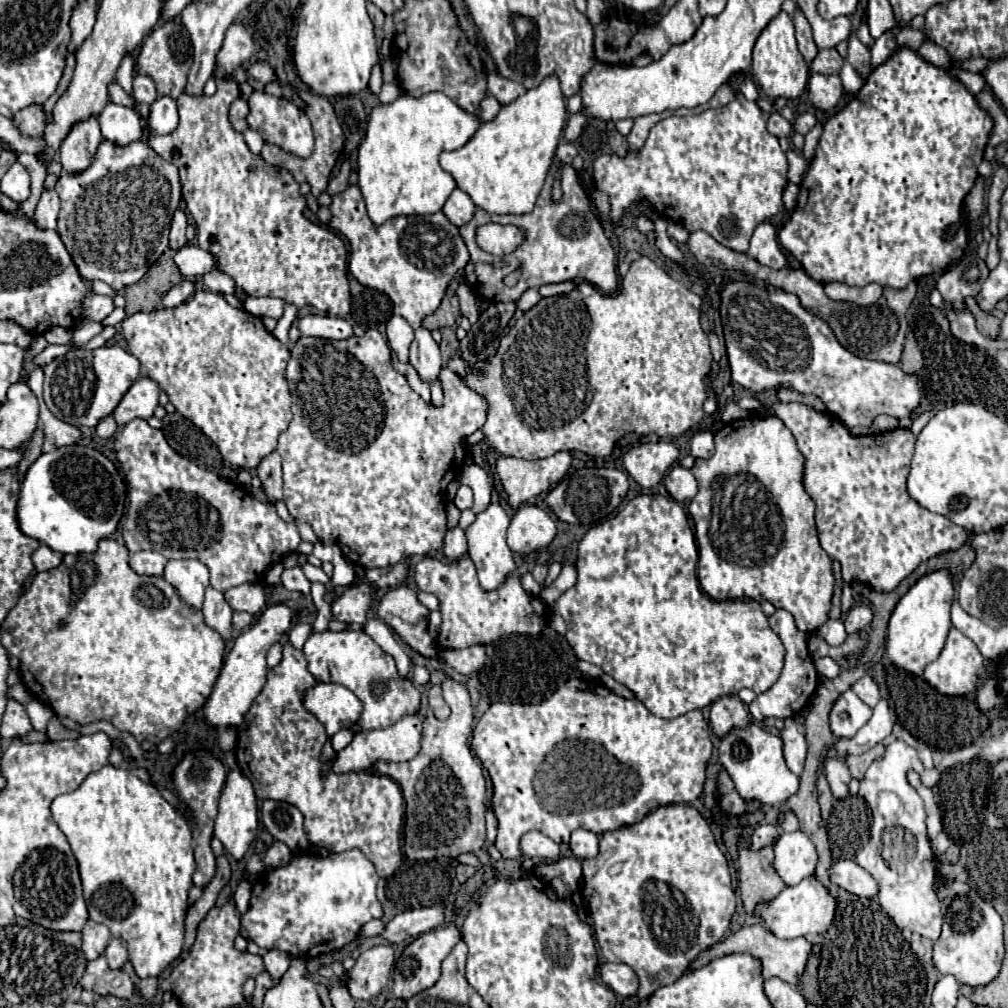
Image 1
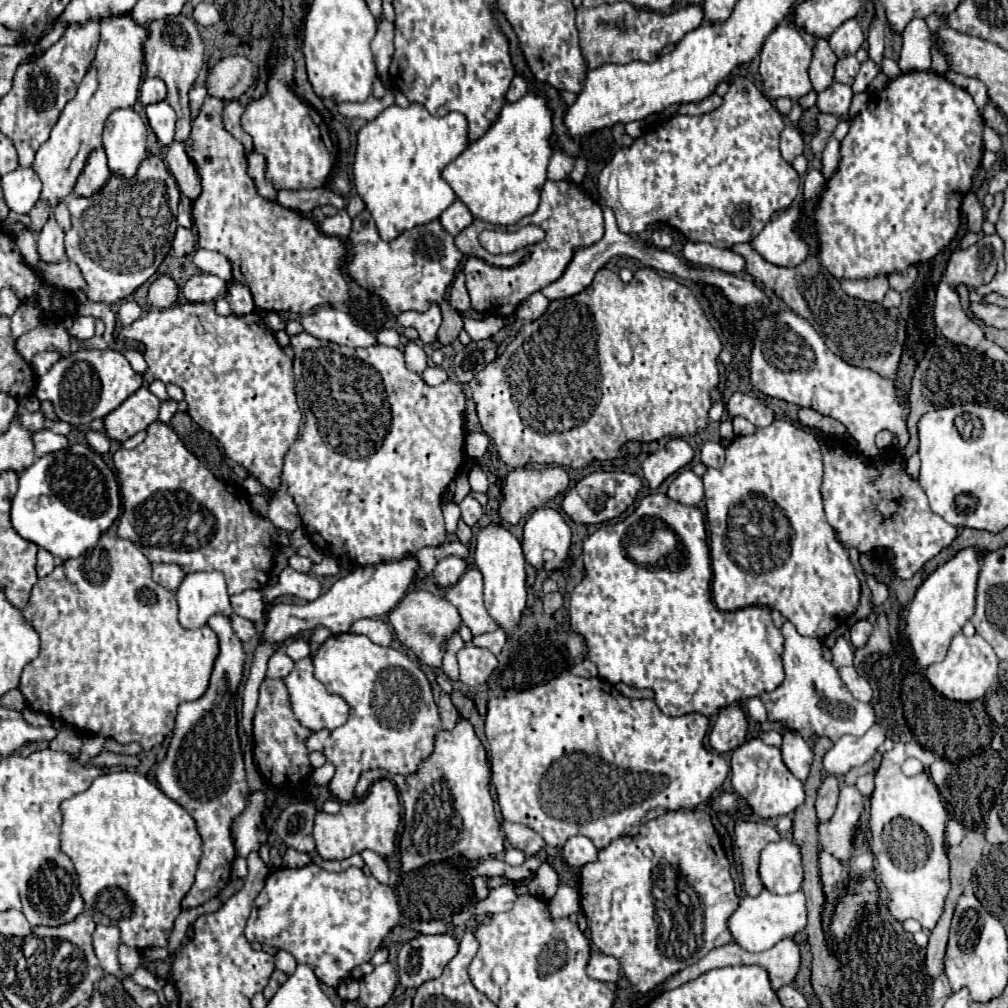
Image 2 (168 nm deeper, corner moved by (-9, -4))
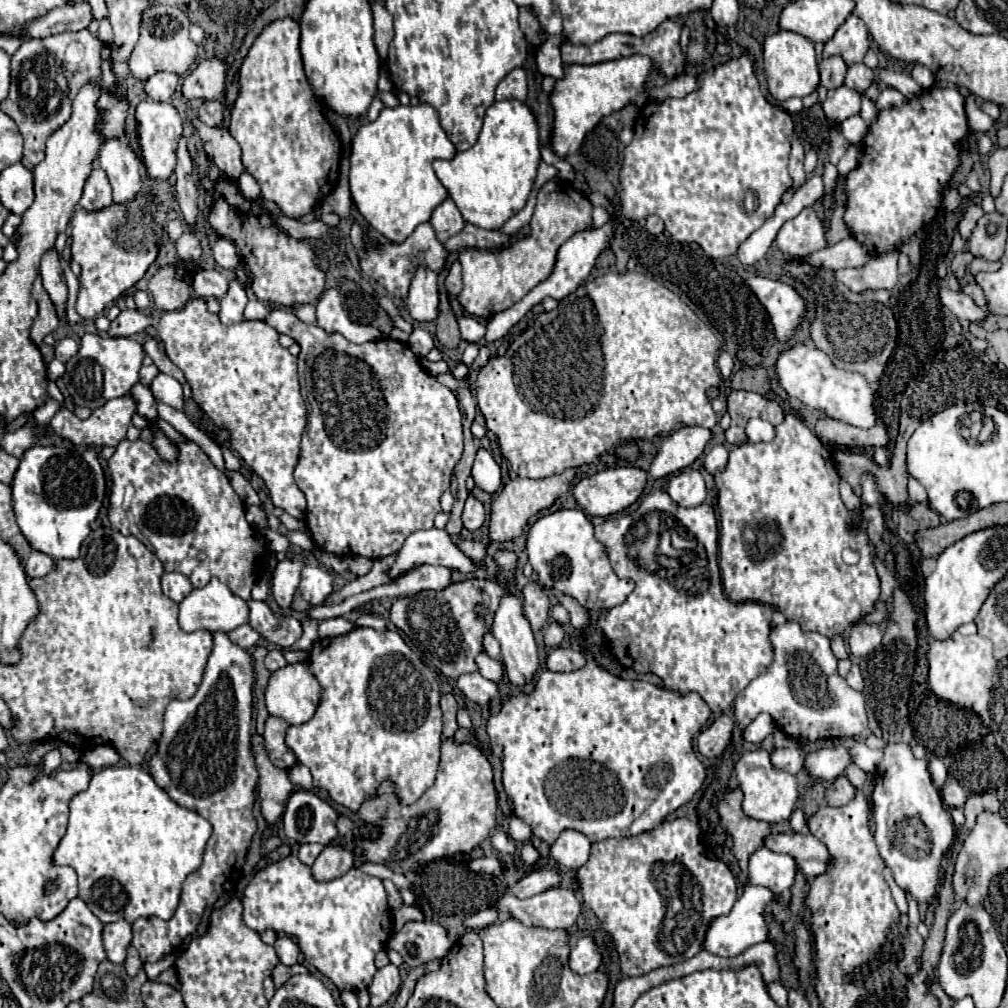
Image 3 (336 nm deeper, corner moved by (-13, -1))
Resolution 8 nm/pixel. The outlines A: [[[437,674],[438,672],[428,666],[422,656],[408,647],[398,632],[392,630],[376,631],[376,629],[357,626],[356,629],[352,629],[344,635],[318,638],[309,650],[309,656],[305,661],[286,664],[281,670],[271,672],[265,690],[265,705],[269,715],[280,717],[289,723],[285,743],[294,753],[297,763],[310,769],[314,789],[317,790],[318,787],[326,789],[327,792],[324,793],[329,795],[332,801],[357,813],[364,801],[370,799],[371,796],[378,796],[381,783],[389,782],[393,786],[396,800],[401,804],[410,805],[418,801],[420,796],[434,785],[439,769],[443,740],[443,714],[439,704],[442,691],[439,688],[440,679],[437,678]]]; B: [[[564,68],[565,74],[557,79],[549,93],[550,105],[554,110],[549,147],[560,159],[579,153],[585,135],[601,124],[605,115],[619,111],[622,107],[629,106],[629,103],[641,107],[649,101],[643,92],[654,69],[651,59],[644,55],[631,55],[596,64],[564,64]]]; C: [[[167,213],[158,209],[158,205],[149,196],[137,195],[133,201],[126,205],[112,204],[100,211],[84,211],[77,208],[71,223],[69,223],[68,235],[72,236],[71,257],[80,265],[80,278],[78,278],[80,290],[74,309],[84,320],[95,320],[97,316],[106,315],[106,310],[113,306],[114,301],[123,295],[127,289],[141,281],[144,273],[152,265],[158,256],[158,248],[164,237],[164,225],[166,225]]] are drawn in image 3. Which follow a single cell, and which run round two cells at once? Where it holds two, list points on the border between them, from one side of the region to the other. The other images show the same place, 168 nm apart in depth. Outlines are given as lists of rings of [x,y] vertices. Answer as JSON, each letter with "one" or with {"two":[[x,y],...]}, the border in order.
{"A":{"two":[[305,661],[307,670],[319,685],[320,698],[310,718],[299,724],[289,725]]},"B":"one","C":"one"}

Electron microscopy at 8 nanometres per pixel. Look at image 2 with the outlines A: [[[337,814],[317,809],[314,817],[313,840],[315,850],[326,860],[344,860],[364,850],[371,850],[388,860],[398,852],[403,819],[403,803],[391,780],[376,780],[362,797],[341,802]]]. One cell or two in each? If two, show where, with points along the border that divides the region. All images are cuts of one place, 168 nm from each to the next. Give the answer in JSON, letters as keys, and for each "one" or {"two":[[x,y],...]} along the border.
{"A":"one"}

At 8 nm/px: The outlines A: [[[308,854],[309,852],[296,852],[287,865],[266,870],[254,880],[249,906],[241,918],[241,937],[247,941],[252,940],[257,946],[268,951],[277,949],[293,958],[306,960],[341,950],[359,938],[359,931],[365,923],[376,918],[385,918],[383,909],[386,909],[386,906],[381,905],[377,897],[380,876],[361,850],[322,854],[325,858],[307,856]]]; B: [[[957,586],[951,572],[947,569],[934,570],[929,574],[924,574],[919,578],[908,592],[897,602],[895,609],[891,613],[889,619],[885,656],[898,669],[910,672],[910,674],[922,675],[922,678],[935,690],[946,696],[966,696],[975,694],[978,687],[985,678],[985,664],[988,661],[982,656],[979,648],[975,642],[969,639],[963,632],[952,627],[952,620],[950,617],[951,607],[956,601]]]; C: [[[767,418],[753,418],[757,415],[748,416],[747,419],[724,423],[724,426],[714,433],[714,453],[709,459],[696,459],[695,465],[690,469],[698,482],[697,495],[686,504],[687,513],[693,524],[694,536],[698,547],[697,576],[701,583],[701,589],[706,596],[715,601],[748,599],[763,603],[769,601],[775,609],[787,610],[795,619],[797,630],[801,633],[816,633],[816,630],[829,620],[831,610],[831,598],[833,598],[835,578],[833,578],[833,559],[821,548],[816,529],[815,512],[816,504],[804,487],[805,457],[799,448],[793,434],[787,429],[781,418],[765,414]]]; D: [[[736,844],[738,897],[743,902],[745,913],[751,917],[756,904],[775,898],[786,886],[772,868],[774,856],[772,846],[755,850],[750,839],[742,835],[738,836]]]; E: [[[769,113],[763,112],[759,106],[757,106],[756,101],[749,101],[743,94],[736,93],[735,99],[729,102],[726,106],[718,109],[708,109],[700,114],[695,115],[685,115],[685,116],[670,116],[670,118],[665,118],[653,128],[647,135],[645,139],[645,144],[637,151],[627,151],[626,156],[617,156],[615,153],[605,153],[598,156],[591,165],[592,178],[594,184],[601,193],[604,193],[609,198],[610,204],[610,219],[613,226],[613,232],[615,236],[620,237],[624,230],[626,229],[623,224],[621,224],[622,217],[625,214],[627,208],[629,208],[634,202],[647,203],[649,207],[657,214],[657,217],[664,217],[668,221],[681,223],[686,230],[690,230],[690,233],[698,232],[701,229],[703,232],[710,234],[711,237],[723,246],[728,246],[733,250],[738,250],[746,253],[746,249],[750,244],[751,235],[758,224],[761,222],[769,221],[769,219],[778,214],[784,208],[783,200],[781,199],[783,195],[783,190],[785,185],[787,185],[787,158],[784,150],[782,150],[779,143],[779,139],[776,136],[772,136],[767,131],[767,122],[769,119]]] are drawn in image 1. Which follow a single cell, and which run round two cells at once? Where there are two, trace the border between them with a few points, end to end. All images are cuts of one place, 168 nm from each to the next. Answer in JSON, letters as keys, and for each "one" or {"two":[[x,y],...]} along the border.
{"A":"one","B":{"two":[[951,626],[947,632],[942,650],[924,668],[922,674]]},"C":"one","D":"one","E":"one"}

